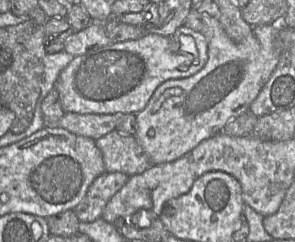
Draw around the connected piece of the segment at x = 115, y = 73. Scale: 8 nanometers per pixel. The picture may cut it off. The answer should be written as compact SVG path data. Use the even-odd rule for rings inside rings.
M182 25L171 35L149 33L137 40L109 44L73 57L60 72L54 89L65 113L137 114L163 82L190 77L200 71L207 60L206 38Z

